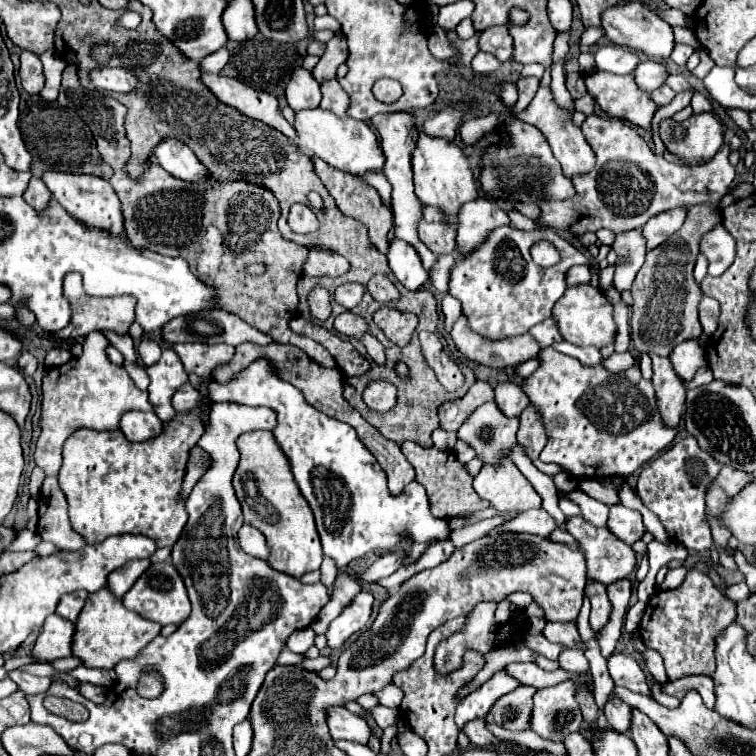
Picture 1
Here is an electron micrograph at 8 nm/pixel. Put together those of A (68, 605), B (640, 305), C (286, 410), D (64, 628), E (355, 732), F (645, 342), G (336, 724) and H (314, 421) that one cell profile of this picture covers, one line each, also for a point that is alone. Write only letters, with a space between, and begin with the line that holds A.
A
B F
C H
D
E G

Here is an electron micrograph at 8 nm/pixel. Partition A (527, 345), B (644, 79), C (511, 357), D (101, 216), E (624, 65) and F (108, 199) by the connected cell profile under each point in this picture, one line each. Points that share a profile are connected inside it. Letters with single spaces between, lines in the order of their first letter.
A C
B
D F
E

